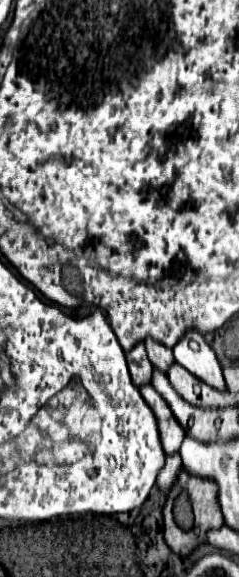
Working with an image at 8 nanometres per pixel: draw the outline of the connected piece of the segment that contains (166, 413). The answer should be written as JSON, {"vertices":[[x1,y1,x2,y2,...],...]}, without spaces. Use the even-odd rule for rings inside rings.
{"vertices":[[141,386,141,396,145,398,147,406,153,410,157,418,157,428,159,428,159,438,161,438,161,448,165,450,165,456,177,454,181,448,181,442,185,438,185,432,181,426,177,426,177,420,173,418,169,406,161,400,161,396,153,390,153,386]]}

